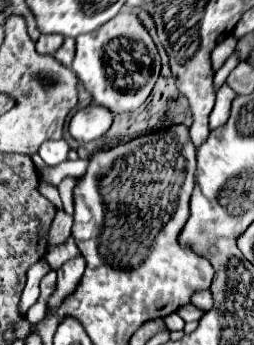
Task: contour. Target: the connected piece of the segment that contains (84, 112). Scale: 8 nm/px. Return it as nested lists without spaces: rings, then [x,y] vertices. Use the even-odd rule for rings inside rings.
[[[90,103],[88,107],[74,113],[70,121],[70,135],[78,143],[82,141],[86,143],[102,137],[110,129],[110,125],[112,125],[112,113],[106,107]]]

